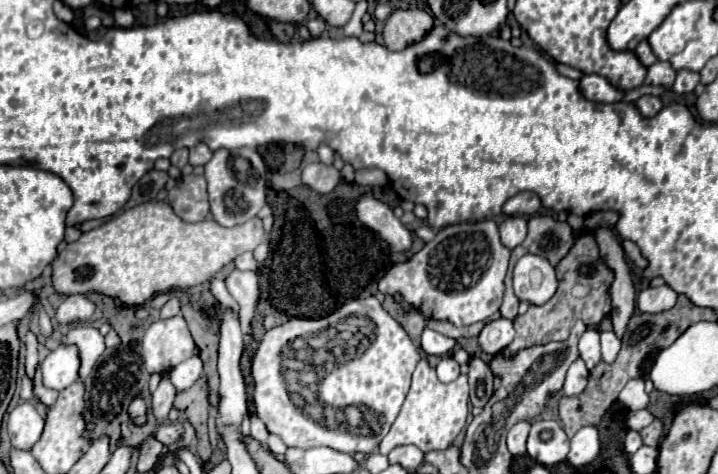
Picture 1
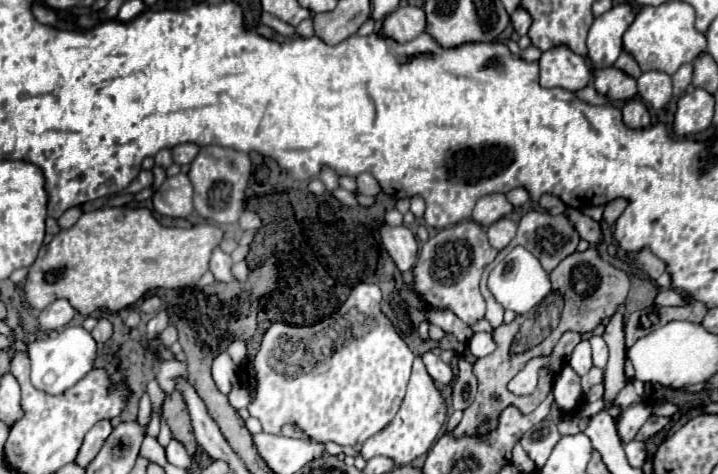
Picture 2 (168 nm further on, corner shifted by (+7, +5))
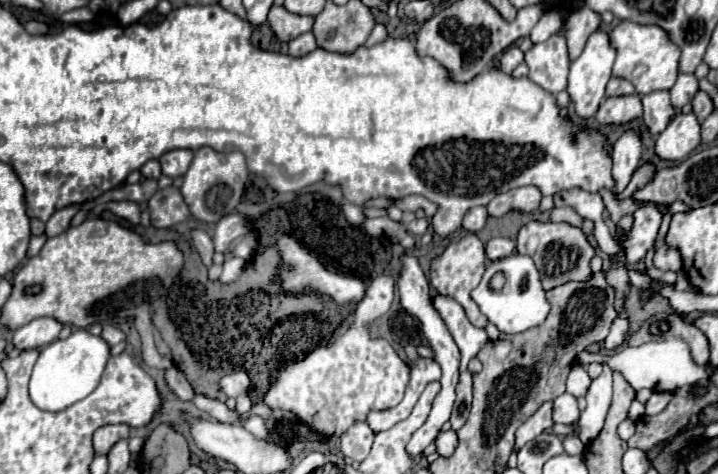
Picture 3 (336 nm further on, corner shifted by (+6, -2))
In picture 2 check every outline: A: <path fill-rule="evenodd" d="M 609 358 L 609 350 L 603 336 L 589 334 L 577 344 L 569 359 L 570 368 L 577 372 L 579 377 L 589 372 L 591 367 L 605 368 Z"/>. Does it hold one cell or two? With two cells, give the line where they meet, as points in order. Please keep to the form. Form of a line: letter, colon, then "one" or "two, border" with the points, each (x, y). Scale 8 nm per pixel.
A: two, border (587, 337), (591, 348), (593, 366)

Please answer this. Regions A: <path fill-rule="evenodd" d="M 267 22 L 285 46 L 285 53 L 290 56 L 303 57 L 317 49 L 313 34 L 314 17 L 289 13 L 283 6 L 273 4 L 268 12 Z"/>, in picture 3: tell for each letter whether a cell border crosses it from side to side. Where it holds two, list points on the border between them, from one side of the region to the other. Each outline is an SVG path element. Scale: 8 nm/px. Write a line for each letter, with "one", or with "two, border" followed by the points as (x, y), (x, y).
A: two, border (312, 32), (308, 31), (299, 34), (285, 46)

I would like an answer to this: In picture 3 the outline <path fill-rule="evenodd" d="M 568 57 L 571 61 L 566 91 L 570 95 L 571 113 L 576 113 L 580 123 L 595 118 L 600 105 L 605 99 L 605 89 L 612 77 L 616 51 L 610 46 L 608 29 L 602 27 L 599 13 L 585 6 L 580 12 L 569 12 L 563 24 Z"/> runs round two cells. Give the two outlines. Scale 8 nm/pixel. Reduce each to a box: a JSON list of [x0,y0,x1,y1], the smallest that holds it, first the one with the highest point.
[[563,6,601,62],[566,27,616,123]]

